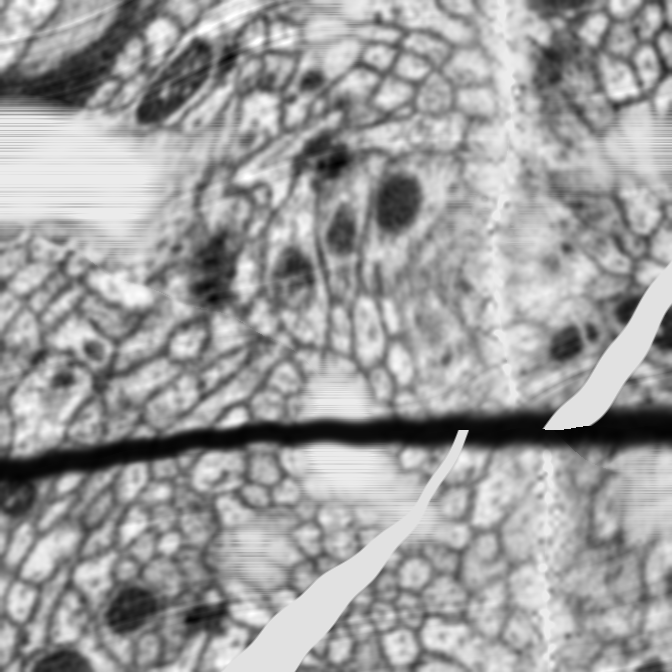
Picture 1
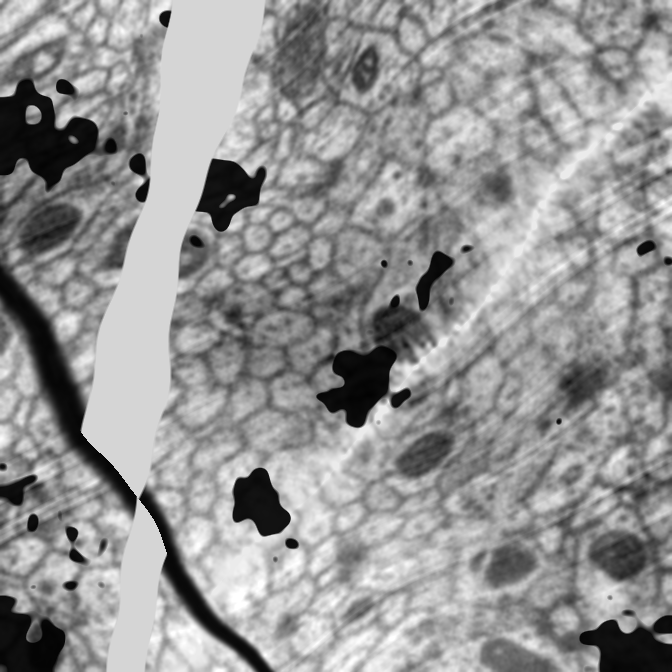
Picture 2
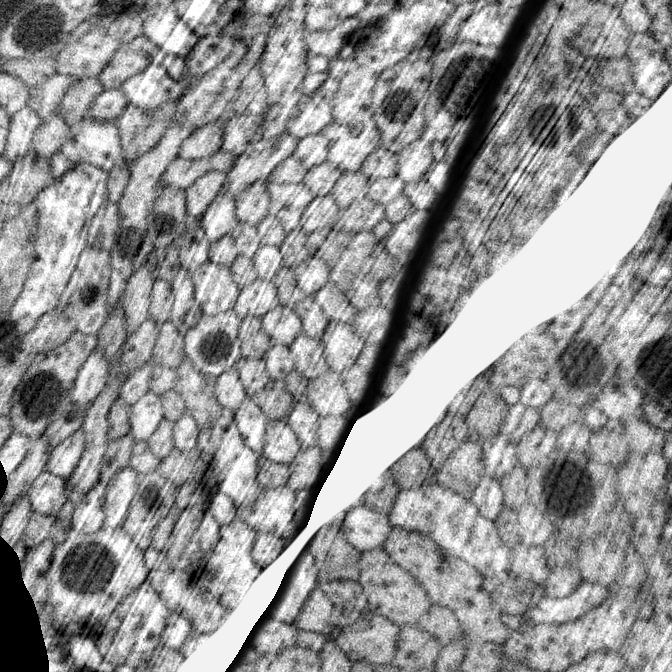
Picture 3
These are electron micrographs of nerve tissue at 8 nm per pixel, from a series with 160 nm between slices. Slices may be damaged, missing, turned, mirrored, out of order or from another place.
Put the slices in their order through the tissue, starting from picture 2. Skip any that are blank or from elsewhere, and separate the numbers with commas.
2, 3, 1

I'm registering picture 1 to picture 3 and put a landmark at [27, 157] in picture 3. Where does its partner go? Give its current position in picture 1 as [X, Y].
[5, 348]

